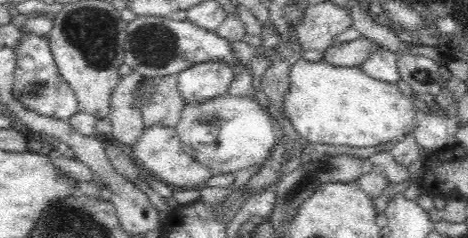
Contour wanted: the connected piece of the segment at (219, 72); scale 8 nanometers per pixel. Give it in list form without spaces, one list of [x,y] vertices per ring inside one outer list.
[[[210,60],[186,68],[176,75],[184,103],[202,103],[225,95],[234,81],[235,69],[222,60]]]

